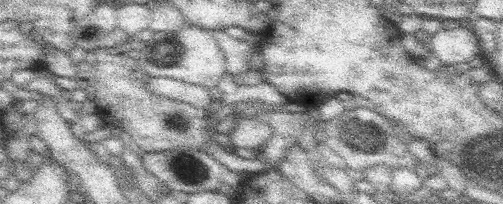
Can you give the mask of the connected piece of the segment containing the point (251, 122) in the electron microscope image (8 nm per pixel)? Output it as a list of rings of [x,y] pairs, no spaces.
[[[258,116],[238,117],[235,129],[230,135],[229,148],[244,147],[259,152],[262,146],[272,138],[273,128]]]

